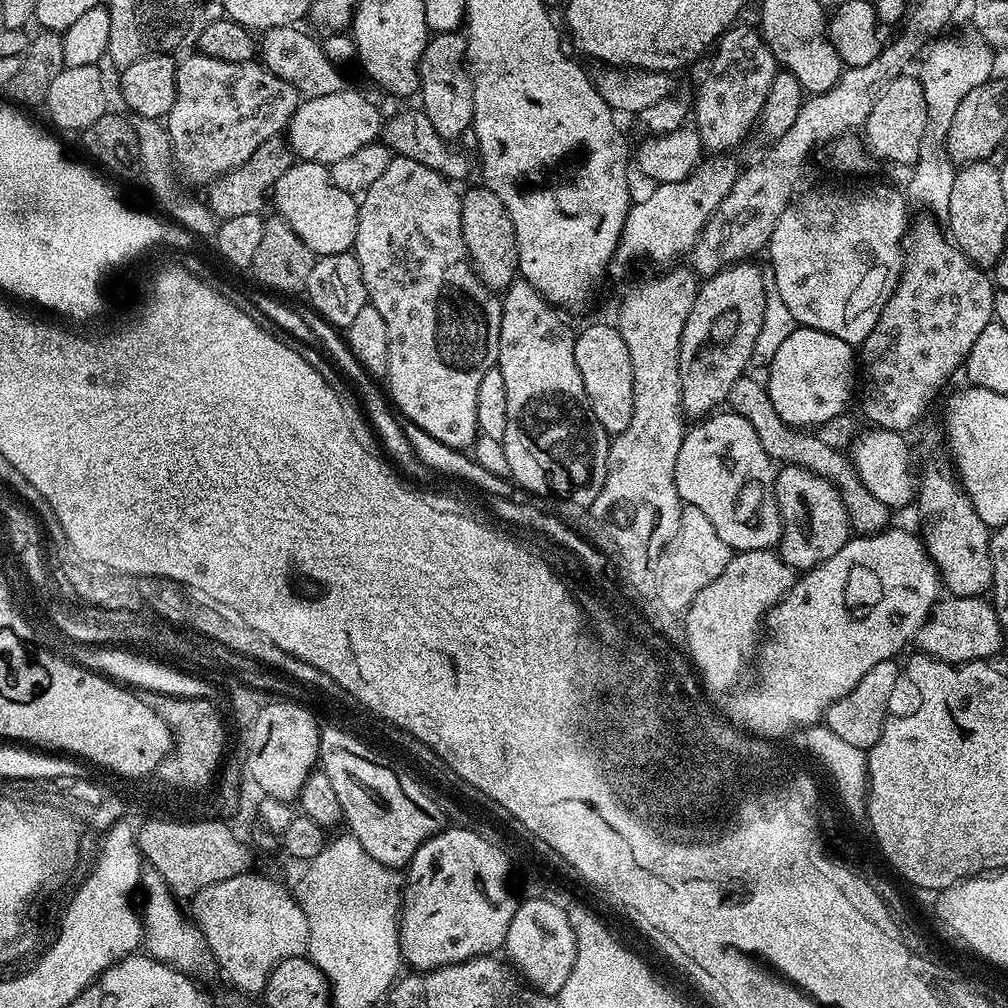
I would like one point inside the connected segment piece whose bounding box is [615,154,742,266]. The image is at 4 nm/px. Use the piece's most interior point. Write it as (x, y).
(664, 226)

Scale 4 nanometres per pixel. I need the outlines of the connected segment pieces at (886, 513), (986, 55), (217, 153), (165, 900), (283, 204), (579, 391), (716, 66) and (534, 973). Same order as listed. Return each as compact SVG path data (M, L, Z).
M748 374L741 375L738 382L731 387L727 403L731 411L738 413L739 416L750 422L762 448L774 462L786 466L794 464L810 469L811 472L818 473L820 477L826 478L835 486L842 498L843 505L846 506L849 527L857 535L883 532L891 523L892 510L870 493L870 490L860 480L851 459L841 449L827 446L819 435L796 429L785 423L773 408L768 389L761 381L759 383L756 379L748 377Z
M940 42L925 51L917 79L926 94L927 122L923 130L919 158L911 169L912 176L906 187L907 197L931 212L933 219L946 222L949 218L950 193L954 186L957 169L949 158L945 148L946 136L949 133L951 119L958 110L958 105L975 86L980 86L993 77L995 53L985 44L968 44L964 50L956 42Z
M193 54L176 65L176 97L166 117L166 127L172 140L175 167L192 184L204 184L242 166L262 142L280 136L288 127L288 119L300 105L302 97L290 82L278 78L260 62L239 64L222 62L218 58Z
M148 870L142 876L142 892L148 897L144 900L144 912L142 908L142 948L147 955L154 960L161 960L163 964L185 972L193 978L208 976L217 971L216 959L212 957L211 950L204 940L200 929L187 915L180 913L177 897L166 886L166 882L157 872Z
M315 160L293 162L278 178L276 187L270 193L271 203L276 203L275 211L288 223L310 246L317 257L330 254L352 252L356 243L356 227L358 226L358 200L355 195L346 190L338 190L330 178L328 168L316 163Z
M523 278L515 279L508 288L503 290L500 309L502 310L502 326L498 338L496 363L502 370L502 379L506 381L506 434L503 441L506 450L506 462L510 462L510 470L512 471L511 479L517 485L520 483L526 491L533 492L536 496L548 496L553 492L556 496L565 496L572 504L591 506L594 498L598 498L598 490L602 490L602 482L606 482L610 433L602 427L598 418L594 418L592 408L588 405L586 386L582 386L582 376L578 374L578 364L574 362L576 332L560 317L563 315L553 305L549 304L538 290L534 290L534 286L530 286L530 282L526 282Z
M733 26L715 45L716 57L708 68L708 77L700 84L694 104L694 120L704 128L748 128L757 123L768 97L778 65L755 27Z
M534 902L524 906L514 914L505 940L505 953L508 952L511 965L529 987L543 992L545 995L556 996L569 977L570 958L572 958L572 936L562 936L562 914L544 902Z

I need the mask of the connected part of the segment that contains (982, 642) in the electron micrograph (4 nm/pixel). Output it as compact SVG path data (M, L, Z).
M958 596L955 598L944 598L937 603L932 610L932 615L918 630L914 641L915 647L925 656L933 656L935 660L945 660L948 664L969 664L975 660L991 661L992 656L1000 652L1004 644L1006 628L1000 624L998 614L987 599L978 596Z

